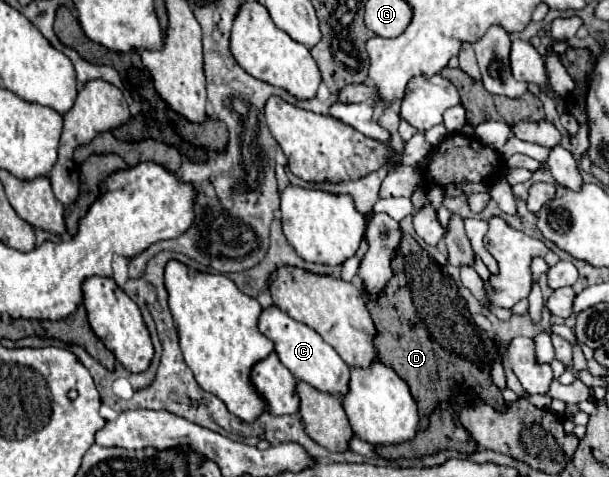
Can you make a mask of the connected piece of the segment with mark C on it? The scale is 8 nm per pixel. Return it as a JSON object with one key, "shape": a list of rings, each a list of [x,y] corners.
{"shape":[[[271,305],[271,307],[265,307],[259,315],[259,331],[275,343],[275,353],[279,355],[281,363],[297,379],[313,385],[317,391],[323,391],[323,393],[333,393],[333,395],[345,395],[347,393],[349,367],[337,355],[337,351],[327,341],[323,341],[323,337],[315,329],[307,327],[305,323],[291,319],[277,305]]]}

